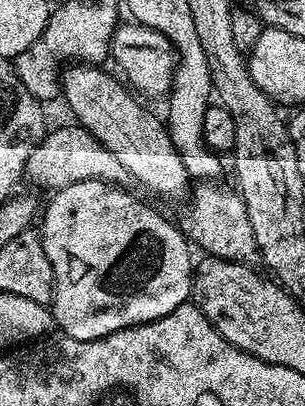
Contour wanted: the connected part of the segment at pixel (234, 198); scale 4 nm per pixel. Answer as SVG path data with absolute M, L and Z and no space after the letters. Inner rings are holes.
M201 182L192 189L187 202L189 206L177 220L179 228L190 243L209 252L210 257L228 259L230 262L256 263L260 259L259 248L253 237L253 228L249 226L248 210L243 198L232 189L229 191L217 186L211 182Z

